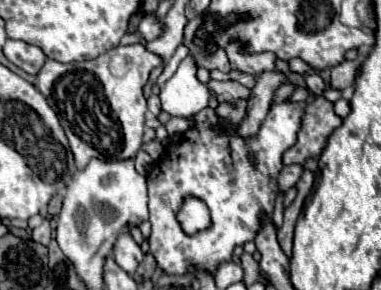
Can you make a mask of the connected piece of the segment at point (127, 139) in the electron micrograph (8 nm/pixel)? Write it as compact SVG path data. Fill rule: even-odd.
M130 44L116 46L114 50L108 50L100 54L94 60L86 62L70 62L62 64L58 60L46 60L44 66L38 72L38 88L46 96L50 108L58 114L62 128L70 140L70 150L74 154L76 166L82 170L90 162L90 158L132 158L142 146L142 132L144 132L144 114L146 114L146 98L144 98L144 86L150 78L150 72L154 66L160 66L162 58L148 52L143 44Z

